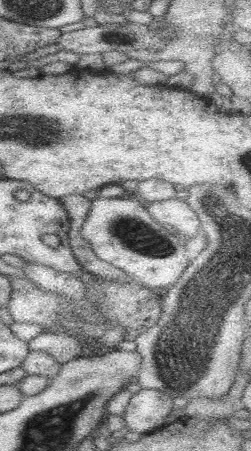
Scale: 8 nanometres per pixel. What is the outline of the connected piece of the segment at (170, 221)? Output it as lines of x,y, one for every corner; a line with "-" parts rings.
177,198
154,201
145,204
146,210
151,217
167,227
173,227
177,235
195,235
199,229
199,221
187,202

